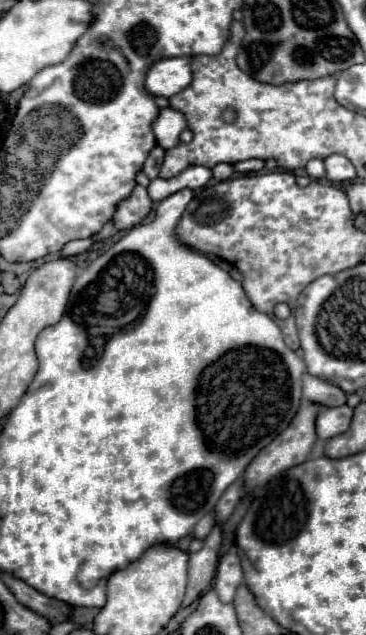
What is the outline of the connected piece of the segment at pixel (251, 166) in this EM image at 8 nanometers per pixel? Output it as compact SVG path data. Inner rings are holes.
M245 160L245 162L235 164L237 172L261 172L263 168L265 168L263 160Z

